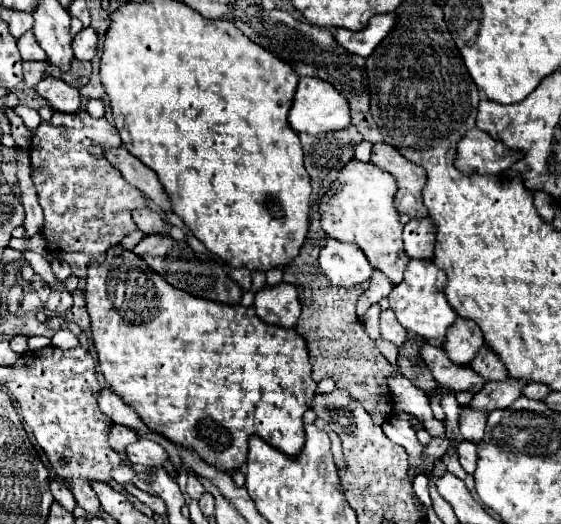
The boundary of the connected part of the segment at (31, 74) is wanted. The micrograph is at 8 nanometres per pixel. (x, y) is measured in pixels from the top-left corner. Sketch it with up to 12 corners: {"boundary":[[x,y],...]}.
{"boundary":[[24,62],[24,82],[34,88],[48,62]]}

